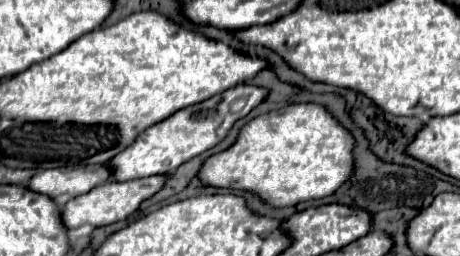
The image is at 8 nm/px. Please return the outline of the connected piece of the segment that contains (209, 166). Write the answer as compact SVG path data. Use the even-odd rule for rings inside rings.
M294 103L248 121L226 151L202 163L198 179L210 187L250 191L270 207L288 207L332 195L352 173L352 149L352 135L324 107Z

